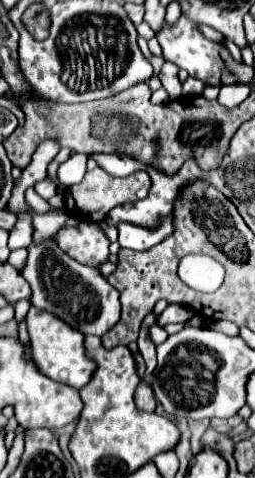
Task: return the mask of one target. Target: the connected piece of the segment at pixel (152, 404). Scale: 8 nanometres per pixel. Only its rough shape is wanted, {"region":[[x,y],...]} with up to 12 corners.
{"region":[[145,377],[135,391],[135,405],[155,413],[157,401]]}

